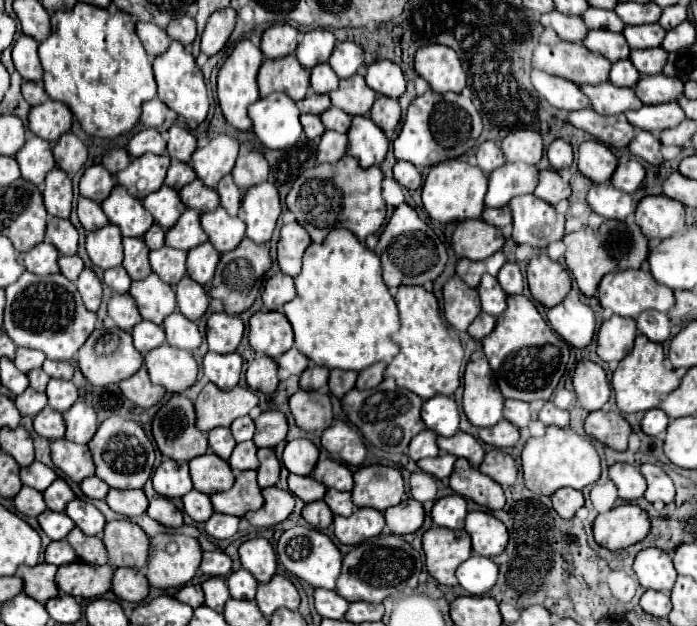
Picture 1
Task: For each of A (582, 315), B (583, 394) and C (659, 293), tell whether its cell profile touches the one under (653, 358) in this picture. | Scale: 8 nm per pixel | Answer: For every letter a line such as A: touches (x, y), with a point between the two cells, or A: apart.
A: apart
B: touches (610, 383)
C: apart

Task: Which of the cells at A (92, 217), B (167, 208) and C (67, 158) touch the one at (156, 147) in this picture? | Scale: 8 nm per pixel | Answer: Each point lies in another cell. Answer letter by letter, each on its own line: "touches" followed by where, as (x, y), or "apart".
A: apart
B: apart
C: apart

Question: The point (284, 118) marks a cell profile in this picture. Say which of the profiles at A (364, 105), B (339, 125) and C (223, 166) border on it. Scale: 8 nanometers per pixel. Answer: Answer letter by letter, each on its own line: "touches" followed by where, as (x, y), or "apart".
A: apart
B: apart
C: apart

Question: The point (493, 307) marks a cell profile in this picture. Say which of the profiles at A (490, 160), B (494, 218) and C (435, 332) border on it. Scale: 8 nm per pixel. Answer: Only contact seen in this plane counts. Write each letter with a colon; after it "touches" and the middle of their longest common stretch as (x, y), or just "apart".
A: apart
B: apart
C: apart

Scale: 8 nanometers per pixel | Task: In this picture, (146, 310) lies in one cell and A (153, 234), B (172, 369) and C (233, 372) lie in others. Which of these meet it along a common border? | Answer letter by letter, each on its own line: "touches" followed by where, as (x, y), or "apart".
A: apart
B: apart
C: apart

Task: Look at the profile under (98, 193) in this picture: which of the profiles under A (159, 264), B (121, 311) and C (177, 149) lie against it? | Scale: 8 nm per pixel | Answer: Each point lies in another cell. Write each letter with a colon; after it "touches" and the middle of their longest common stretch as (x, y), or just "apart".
A: apart
B: apart
C: apart

